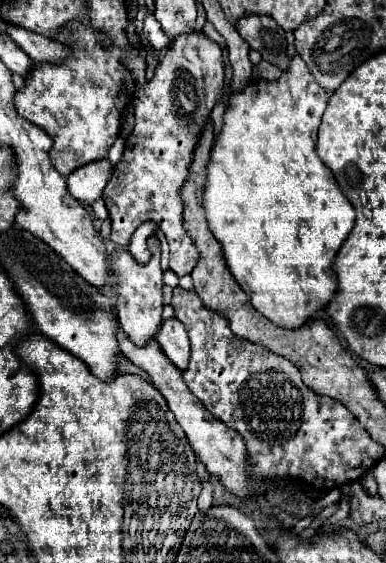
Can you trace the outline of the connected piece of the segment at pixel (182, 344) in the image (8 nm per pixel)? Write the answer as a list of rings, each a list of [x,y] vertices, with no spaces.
[[[167,319],[163,321],[157,337],[163,353],[169,357],[169,361],[185,371],[189,365],[189,337],[183,329],[183,325],[177,319]]]

